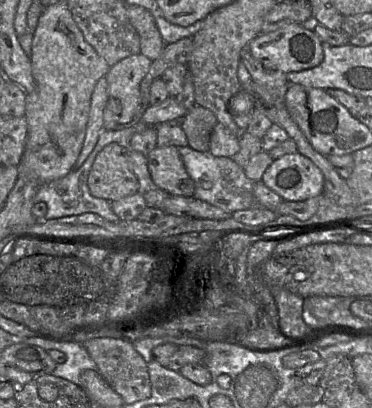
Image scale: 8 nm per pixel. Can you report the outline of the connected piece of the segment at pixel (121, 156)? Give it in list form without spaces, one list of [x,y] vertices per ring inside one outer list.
[[[110,143],[96,156],[88,175],[92,196],[109,202],[138,192],[138,179],[131,170],[127,145]]]

